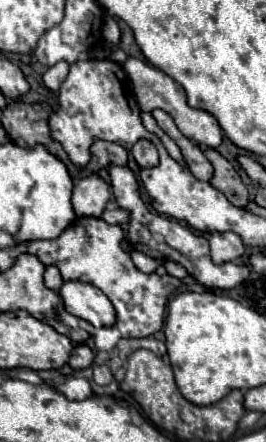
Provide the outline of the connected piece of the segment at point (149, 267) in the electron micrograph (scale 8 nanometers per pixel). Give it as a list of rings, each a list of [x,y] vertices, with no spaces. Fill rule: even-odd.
[[[132,252],[132,260],[134,260],[134,266],[146,274],[152,274],[158,266],[164,264],[164,260],[158,260],[158,258],[150,258],[142,252]]]

